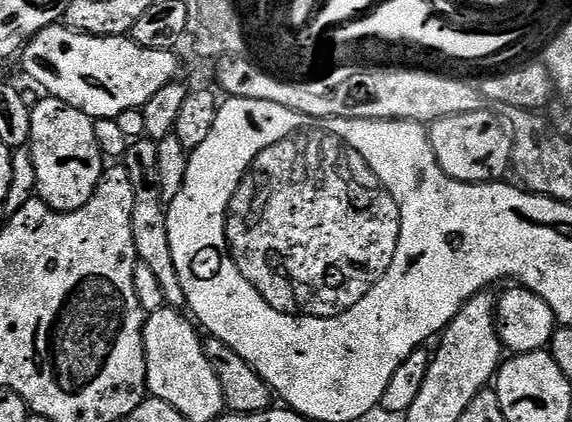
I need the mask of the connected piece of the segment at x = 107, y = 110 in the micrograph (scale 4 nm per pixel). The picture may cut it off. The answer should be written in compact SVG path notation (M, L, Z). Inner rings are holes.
M57 22L43 28L40 33L33 36L22 49L22 57L24 56L24 72L36 84L41 84L45 88L47 95L53 100L61 100L70 106L74 106L74 110L82 110L82 114L91 116L93 121L97 120L115 120L116 117L122 115L126 110L131 108L143 109L146 102L150 102L150 98L154 98L154 94L158 94L158 90L162 90L162 86L173 83L177 79L176 71L179 70L180 64L176 61L175 51L169 50L150 50L146 46L138 46L128 36L91 36L85 32L76 32L74 29L65 26L63 23Z

